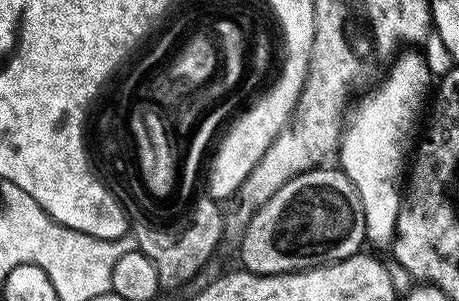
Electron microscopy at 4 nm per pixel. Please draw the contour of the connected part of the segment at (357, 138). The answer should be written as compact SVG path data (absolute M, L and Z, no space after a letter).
M401 51L388 65L384 79L375 88L363 93L347 113L338 149L338 157L340 156L338 167L346 174L346 178L350 178L350 182L354 182L354 190L358 190L358 198L362 198L362 214L366 214L366 240L369 245L373 244L376 248L391 249L402 199L402 181L405 179L406 165L409 163L410 153L418 136L416 119L419 118L420 111L422 111L421 116L425 111L433 80L423 51Z

